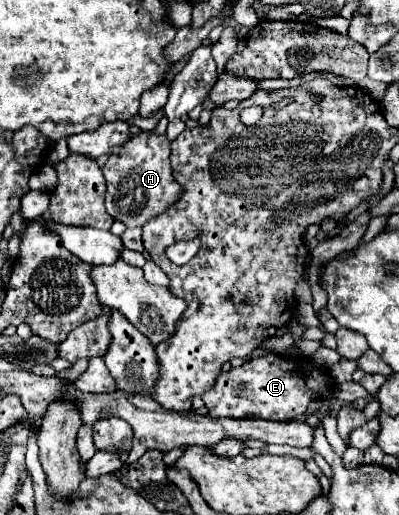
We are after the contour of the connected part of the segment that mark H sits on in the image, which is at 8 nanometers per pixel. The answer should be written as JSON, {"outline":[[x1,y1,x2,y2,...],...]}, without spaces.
{"outline":[[141,131,123,145,121,153,111,155,111,161,107,159,103,167,103,175,107,179,105,207,113,219,123,221,127,227,141,227,145,221,163,213,181,195,181,187,171,175,169,153,171,149,165,135]]}

